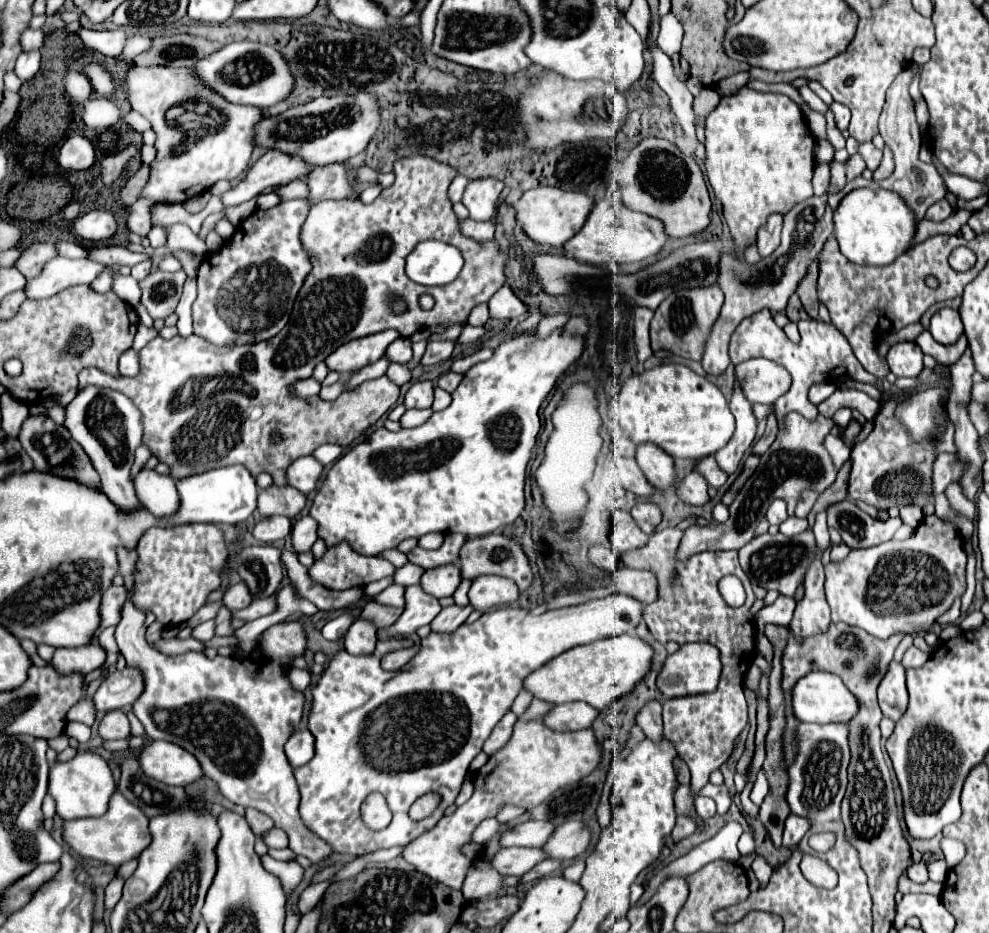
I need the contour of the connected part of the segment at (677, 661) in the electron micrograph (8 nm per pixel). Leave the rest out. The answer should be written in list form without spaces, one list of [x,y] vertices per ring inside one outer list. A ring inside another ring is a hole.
[[[696,642],[696,644],[682,644],[674,654],[670,654],[664,660],[662,670],[658,672],[656,686],[662,692],[664,698],[678,698],[678,696],[690,696],[690,694],[704,694],[718,686],[720,678],[720,656],[718,648],[714,648],[708,642]]]

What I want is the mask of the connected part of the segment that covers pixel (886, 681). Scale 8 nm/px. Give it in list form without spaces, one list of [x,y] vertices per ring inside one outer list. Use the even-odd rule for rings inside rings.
[[[896,660],[890,662],[886,676],[878,686],[878,704],[886,718],[898,720],[908,704],[908,690],[906,690],[906,672],[904,666]]]

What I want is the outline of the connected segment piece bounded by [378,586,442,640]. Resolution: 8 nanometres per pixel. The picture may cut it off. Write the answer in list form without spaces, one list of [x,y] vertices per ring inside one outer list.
[[[408,586],[404,614],[394,626],[390,626],[390,630],[378,630],[378,638],[382,640],[384,636],[390,638],[394,634],[414,634],[420,626],[432,622],[440,610],[442,606],[434,596],[426,594],[420,586]]]

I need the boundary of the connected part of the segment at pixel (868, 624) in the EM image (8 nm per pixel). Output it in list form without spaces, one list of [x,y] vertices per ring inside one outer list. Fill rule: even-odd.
[[[936,514],[926,516],[916,534],[908,540],[890,540],[866,550],[852,550],[846,560],[838,564],[828,562],[824,568],[832,622],[846,622],[876,638],[888,638],[898,632],[926,632],[966,590],[962,538],[950,522],[940,520]]]

